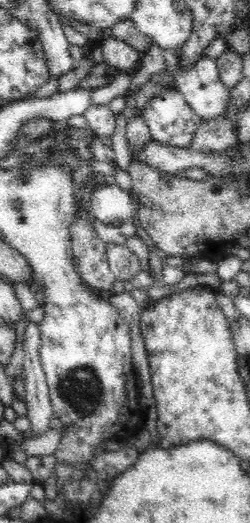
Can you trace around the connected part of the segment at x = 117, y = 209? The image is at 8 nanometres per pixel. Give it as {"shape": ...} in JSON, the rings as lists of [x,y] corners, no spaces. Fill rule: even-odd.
{"shape":[[[117,184],[97,185],[91,191],[91,210],[95,220],[118,228],[135,215],[129,190],[121,189]]]}

